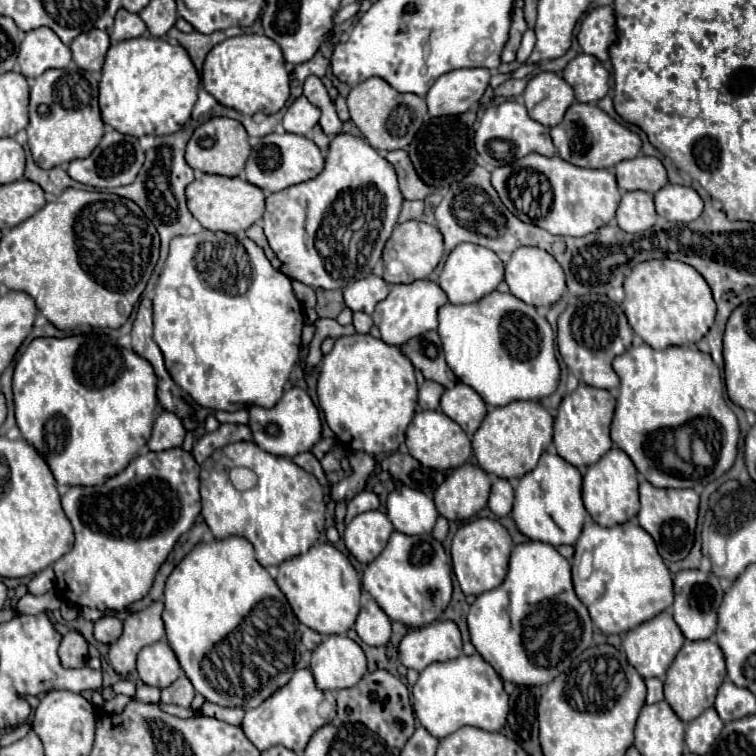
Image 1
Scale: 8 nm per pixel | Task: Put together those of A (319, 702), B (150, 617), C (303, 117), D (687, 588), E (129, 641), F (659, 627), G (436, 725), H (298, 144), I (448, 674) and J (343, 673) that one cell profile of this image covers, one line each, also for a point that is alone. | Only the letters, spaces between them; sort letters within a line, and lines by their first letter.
A
B E
C
D
F
G I
H
J

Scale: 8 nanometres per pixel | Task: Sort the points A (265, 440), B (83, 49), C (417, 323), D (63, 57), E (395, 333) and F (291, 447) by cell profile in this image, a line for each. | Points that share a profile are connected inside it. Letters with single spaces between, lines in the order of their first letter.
A F
B
C E
D

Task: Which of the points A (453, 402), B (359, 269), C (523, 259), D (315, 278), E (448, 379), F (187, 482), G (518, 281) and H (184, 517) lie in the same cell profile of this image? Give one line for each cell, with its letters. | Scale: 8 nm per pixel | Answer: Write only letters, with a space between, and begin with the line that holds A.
A
B D
C G
E
F H

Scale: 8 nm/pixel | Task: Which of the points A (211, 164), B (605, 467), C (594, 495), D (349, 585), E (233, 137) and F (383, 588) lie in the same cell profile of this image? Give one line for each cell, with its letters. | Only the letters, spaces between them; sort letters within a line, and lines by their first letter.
A E
B C
D
F

